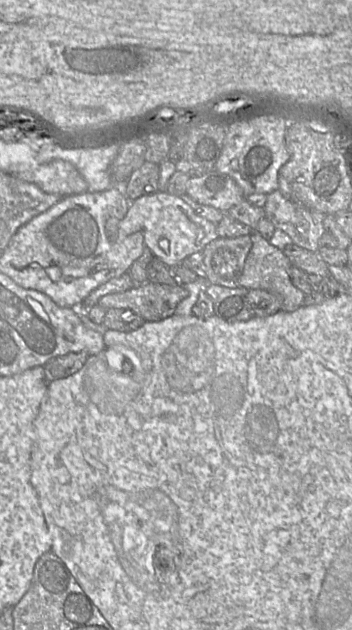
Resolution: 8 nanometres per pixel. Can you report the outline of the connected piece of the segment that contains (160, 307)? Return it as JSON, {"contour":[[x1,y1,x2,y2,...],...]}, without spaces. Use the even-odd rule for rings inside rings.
{"contour":[[146,282,124,292,105,295,97,304,105,310,131,310,145,321,157,322,175,314,177,305,187,296,188,291,183,285]]}

